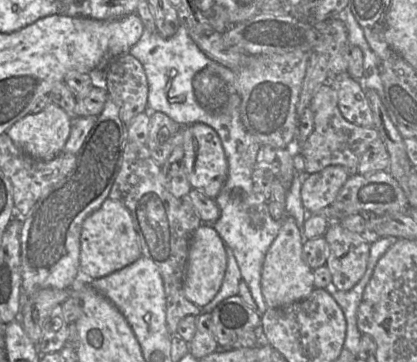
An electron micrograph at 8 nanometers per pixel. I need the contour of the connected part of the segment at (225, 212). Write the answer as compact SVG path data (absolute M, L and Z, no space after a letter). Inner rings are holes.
M184 25L169 38L144 29L140 39L129 49L144 67L148 82L148 108L166 114L180 125L204 123L219 135L228 163L228 175L214 198L220 217L211 226L228 245L244 280L262 314L267 308L262 289L261 273L266 252L281 227L268 210L268 201L253 188L252 172L257 163L261 143L245 128L240 116L241 98L236 91L235 71L207 56L191 38Z

